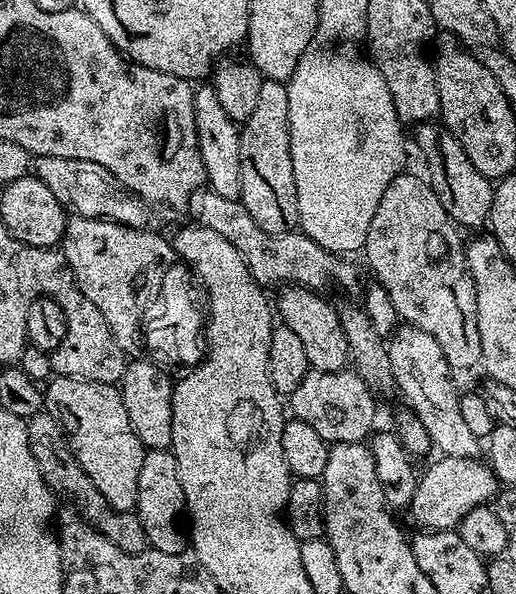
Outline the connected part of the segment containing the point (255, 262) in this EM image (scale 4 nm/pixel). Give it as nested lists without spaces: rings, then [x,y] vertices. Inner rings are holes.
[[[210,189],[195,191],[190,197],[186,214],[191,222],[198,227],[214,229],[221,237],[226,237],[234,249],[246,261],[254,281],[265,289],[271,289],[275,283],[279,285],[299,285],[309,289],[324,289],[327,283],[337,283],[340,287],[352,291],[360,283],[360,275],[347,263],[347,258],[337,257],[322,245],[318,245],[309,235],[297,229],[286,233],[266,233],[250,217],[246,205],[239,199],[221,197]]]

